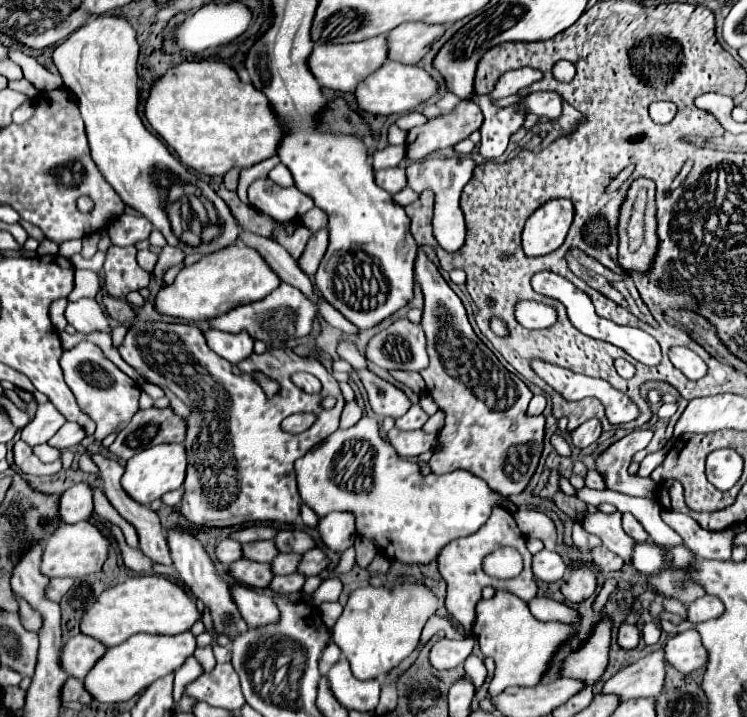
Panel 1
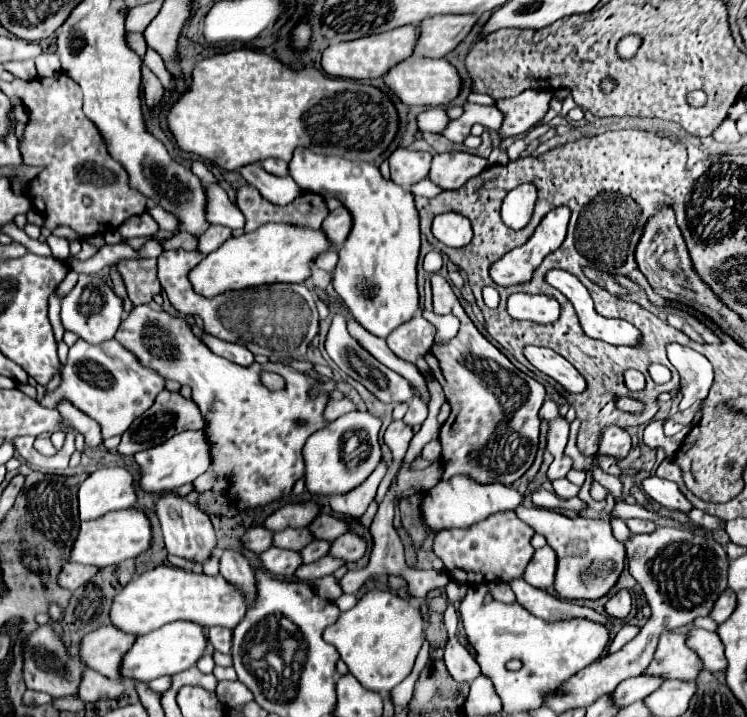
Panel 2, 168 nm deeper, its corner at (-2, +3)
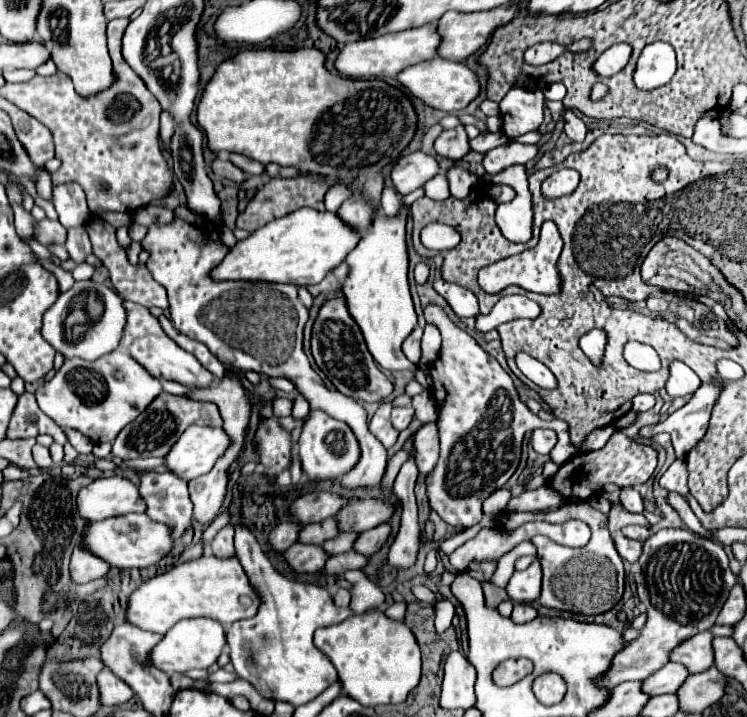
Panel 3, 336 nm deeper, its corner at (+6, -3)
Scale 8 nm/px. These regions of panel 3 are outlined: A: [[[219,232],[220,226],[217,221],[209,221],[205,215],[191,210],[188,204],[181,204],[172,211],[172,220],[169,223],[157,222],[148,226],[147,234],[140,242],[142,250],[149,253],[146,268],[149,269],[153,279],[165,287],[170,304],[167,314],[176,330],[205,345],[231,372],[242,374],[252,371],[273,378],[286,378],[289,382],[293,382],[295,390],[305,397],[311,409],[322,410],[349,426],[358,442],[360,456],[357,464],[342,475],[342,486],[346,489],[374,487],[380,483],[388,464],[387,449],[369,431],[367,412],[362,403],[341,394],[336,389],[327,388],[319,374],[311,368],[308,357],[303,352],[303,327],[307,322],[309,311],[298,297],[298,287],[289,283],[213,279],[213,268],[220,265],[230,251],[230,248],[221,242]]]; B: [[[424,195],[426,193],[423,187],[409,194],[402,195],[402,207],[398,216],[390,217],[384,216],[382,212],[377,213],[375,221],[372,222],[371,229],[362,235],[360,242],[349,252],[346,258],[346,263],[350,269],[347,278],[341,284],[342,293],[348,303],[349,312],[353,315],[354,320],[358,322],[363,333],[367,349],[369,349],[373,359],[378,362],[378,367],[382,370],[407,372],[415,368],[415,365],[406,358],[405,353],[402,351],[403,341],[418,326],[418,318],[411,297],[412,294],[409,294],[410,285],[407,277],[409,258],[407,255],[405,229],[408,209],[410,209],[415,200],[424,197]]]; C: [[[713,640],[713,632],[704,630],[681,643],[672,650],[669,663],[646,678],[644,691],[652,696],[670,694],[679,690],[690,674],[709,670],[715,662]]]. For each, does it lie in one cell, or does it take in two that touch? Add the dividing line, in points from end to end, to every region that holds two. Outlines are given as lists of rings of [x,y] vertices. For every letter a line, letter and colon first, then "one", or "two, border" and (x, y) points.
A: one
B: one
C: two, border (670, 661), (679, 661), (690, 673)

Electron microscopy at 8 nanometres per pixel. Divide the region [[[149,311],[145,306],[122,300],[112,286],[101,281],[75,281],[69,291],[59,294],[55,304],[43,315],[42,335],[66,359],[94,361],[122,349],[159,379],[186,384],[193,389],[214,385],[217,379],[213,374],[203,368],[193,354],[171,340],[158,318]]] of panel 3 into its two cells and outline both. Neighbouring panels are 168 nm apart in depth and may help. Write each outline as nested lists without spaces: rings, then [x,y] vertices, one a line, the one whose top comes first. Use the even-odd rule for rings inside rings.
[[[92,279],[75,281],[69,291],[62,292],[55,304],[45,312],[42,335],[53,349],[66,359],[94,361],[120,349],[126,323],[122,298],[112,286]]]
[[[122,300],[122,302],[126,313],[126,323],[120,341],[120,349],[137,359],[141,366],[144,366],[149,373],[156,375],[159,379],[186,384],[192,386],[193,389],[210,388],[217,382],[213,374],[203,368],[193,354],[183,350],[165,334],[158,318],[153,316],[148,308],[128,300]]]

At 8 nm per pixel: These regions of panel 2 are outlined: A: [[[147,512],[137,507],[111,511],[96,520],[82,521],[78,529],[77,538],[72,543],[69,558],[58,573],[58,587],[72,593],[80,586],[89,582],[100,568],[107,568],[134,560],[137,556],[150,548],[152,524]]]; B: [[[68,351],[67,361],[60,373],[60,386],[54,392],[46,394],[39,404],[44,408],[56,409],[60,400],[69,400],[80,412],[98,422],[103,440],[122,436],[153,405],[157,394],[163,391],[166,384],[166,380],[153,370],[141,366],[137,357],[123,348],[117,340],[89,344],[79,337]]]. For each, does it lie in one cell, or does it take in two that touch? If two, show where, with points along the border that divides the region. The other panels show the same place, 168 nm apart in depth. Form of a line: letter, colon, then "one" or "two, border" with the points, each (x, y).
A: two, border (67, 563), (77, 562), (98, 568)
B: one

